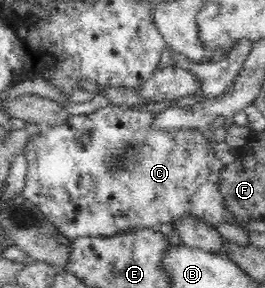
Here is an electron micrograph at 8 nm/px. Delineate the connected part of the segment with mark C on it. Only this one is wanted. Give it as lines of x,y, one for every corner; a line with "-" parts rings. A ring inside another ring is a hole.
108,105
89,114
72,115
67,117
65,121
61,121
61,123
44,126
33,137
25,136
23,147
25,154
23,155
26,160
27,174
21,194
26,197
27,201
34,203
41,210
41,213
61,232
63,237
70,240
99,235
111,237
111,235
121,233
125,229
133,229
133,227
152,228
158,226
159,223
171,223
173,219
177,219
181,215
191,215
212,225
223,223
223,221
229,223
233,221
233,216
227,212
227,206
223,202
223,196
221,196
219,184
217,184
219,173
221,173
224,164
215,158
214,148
209,144
209,141
199,130
193,130
192,128
153,130
149,126
153,117
155,117
155,114
149,113
149,111
136,110
125,105

